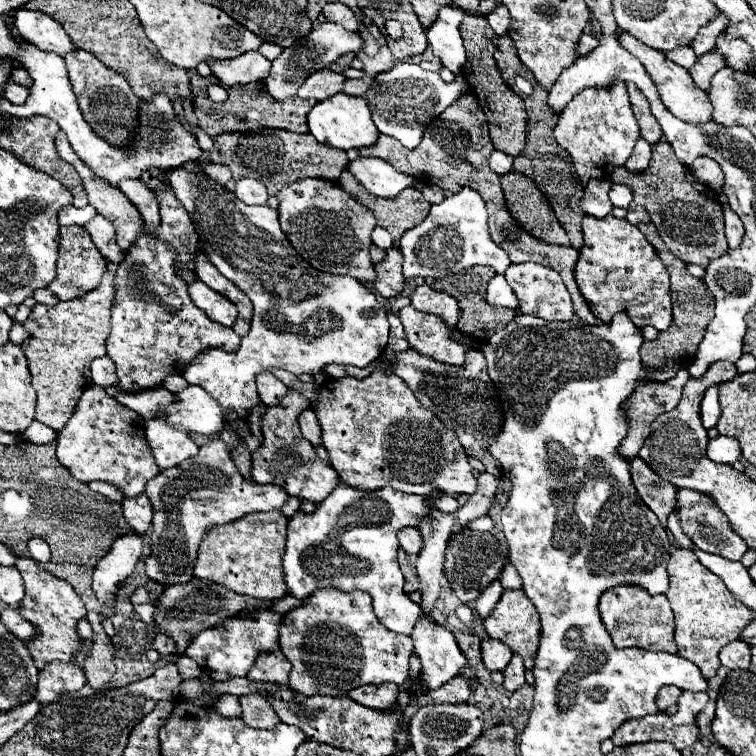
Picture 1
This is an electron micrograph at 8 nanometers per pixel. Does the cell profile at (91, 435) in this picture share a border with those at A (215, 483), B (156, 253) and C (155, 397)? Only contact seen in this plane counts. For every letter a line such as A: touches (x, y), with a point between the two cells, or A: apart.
A: touches (149, 480)
B: touches (108, 393)
C: touches (130, 408)

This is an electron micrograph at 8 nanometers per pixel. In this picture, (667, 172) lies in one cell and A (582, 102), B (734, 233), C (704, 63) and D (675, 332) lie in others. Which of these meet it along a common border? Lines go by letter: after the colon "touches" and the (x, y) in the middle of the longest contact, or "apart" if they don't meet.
A: touches (614, 169)
B: touches (724, 227)
C: apart
D: touches (665, 243)

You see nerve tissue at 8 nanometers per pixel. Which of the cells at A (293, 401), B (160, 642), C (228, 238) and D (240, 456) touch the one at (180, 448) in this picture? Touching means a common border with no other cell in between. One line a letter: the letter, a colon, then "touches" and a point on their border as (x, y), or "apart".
A: apart
B: apart
C: touches (194, 441)
D: apart

